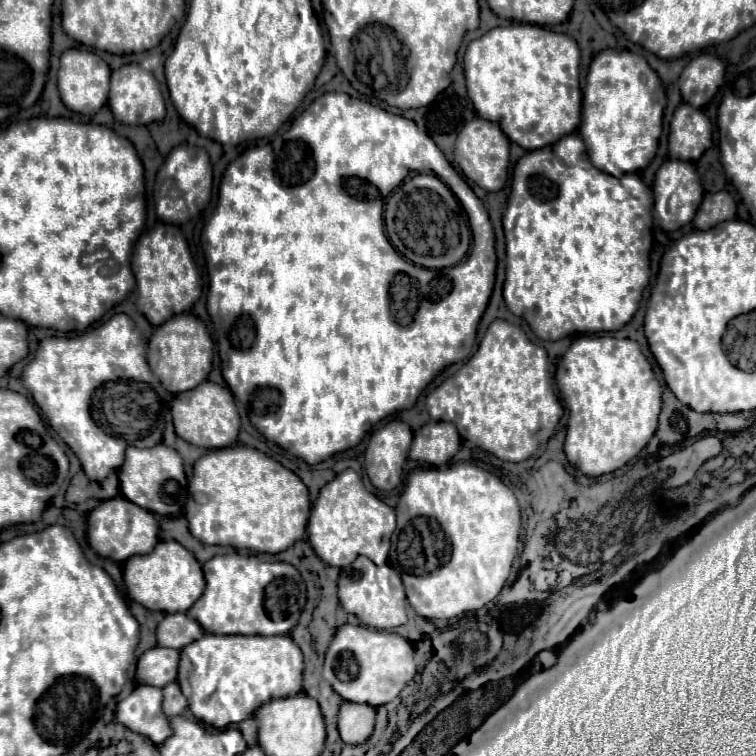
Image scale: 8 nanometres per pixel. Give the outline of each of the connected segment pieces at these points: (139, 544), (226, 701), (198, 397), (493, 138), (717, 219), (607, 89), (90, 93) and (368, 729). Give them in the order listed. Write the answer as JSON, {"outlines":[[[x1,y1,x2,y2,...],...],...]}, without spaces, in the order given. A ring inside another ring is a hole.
{"outlines":[[[112,497,90,511,88,543,100,557,108,557,116,563,134,555,148,555,158,543,158,521,150,511,140,509,126,497]],[[206,633,200,641,186,645,180,655,178,685,188,699,190,711,196,719,216,729,224,729,230,723,240,723,250,717,264,701,292,697,302,691,302,651,290,639,290,635,278,637,246,637,246,635,212,635]],[[204,381,188,393,178,393,172,401,172,421,176,433,182,439,206,449,222,449,234,445,240,431,240,415,230,389,212,381]],[[474,117,468,121,462,131,458,132,455,147,454,159,460,165,462,173,480,185,486,191,500,191,508,179,508,163,510,163,510,141,502,133,502,129,486,119]],[[728,191,706,193,692,223,698,230,712,229,718,223,734,219,736,210,736,203]],[[600,51,588,69,580,125,590,161,614,177,646,169,658,149,665,104,663,85,644,57,630,51]],[[68,49,62,53,58,69,58,91,68,109,82,115,96,115,108,99,108,87,110,87,110,67,104,63,102,57,80,49]],[[344,701,338,715,338,731,342,741,348,745,364,743,374,731,374,719,376,709,372,709,372,705,356,705]]]}

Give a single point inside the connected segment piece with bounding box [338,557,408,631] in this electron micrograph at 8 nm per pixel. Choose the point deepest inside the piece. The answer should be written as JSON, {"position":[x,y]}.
{"position":[358,589]}

